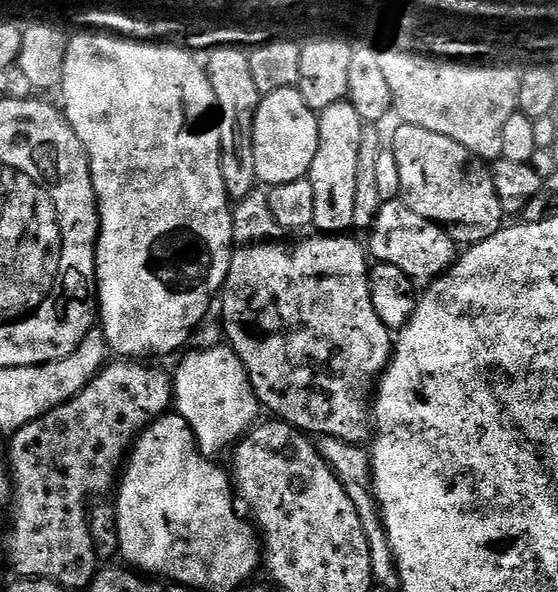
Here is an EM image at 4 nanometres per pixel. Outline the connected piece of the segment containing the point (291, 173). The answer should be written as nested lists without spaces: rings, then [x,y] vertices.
[[[299,87],[267,93],[261,99],[252,127],[252,157],[257,181],[273,188],[305,179],[318,154],[319,125],[319,115],[306,106],[306,98],[302,98]]]

